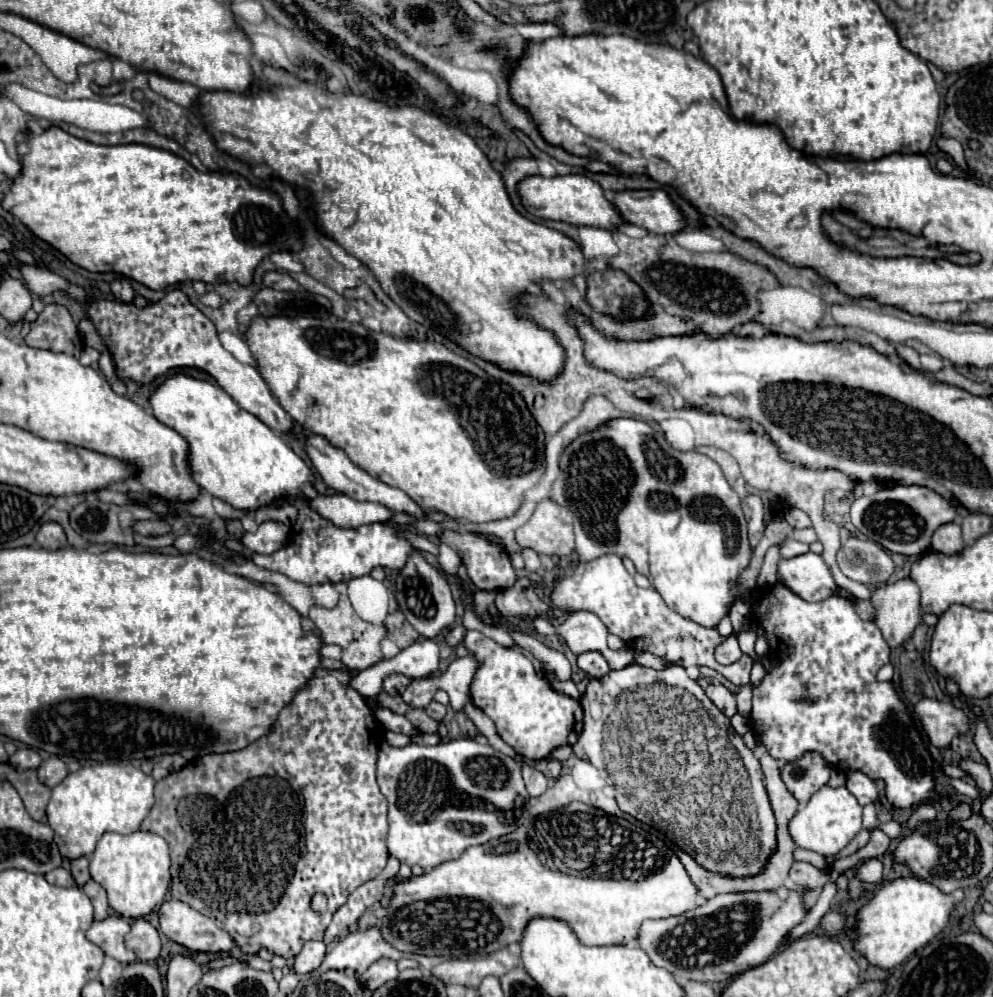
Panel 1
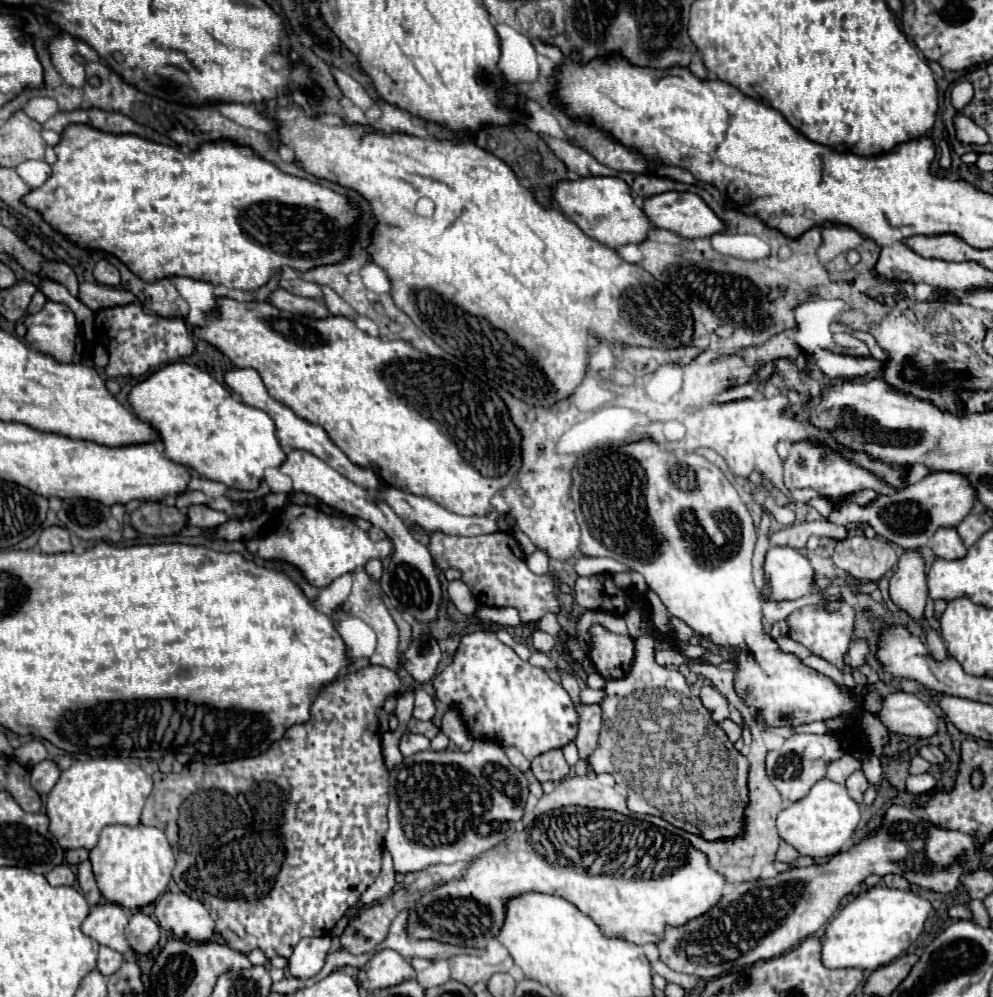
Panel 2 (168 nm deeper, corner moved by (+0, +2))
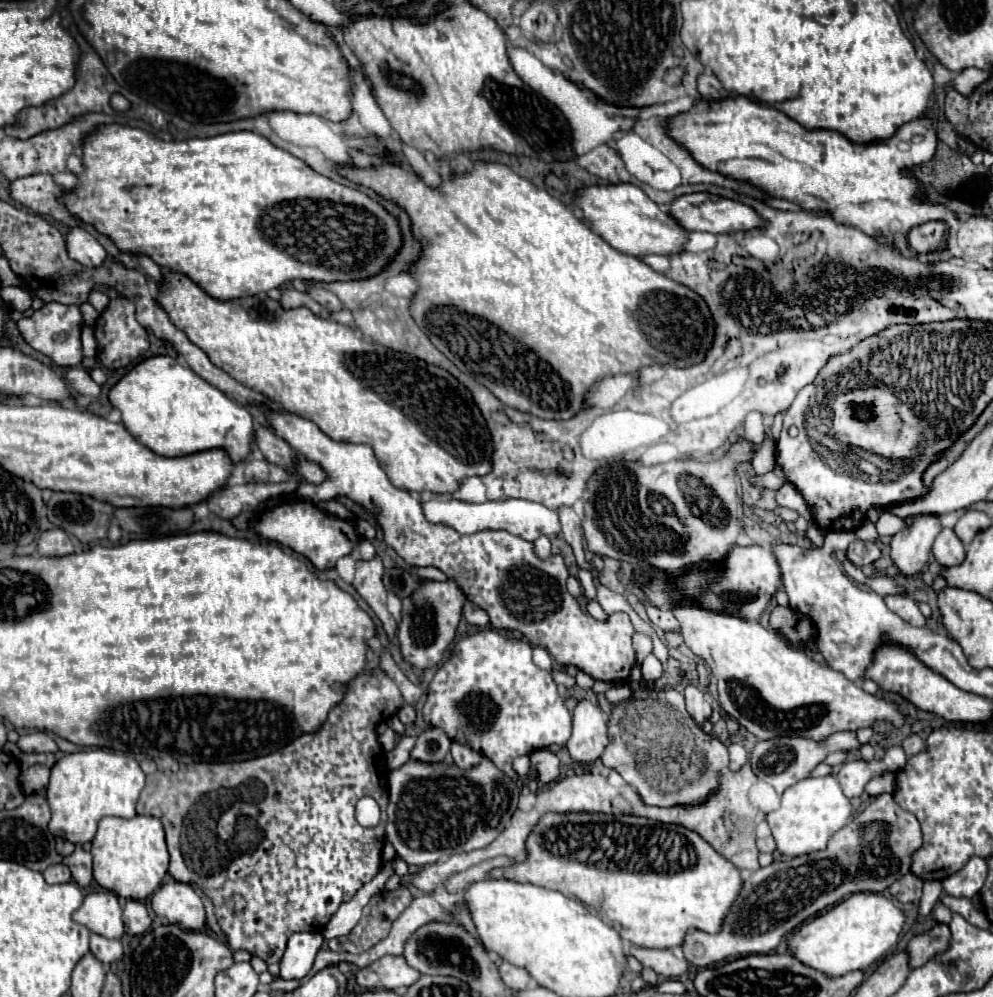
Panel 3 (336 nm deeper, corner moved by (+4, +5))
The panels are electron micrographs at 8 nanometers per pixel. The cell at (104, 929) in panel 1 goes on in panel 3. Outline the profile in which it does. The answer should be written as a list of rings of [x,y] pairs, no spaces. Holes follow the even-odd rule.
[[[98,891],[86,895],[82,907],[72,915],[72,919],[106,939],[122,939],[122,912],[123,907],[114,893]]]

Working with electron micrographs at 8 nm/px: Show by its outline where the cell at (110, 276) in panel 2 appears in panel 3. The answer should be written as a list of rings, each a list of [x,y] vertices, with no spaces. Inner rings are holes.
[[[74,227],[70,231],[66,245],[68,245],[70,259],[74,259],[74,261],[78,261],[78,263],[82,263],[84,267],[90,267],[90,269],[102,267],[106,257],[108,257],[104,247],[82,227]]]

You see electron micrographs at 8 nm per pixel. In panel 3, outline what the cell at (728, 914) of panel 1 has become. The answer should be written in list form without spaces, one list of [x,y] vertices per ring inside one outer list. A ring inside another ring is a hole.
[[[882,793],[876,799],[872,799],[872,803],[856,819],[852,819],[846,827],[842,827],[830,839],[828,849],[792,857],[792,859],[784,859],[784,861],[774,861],[772,865],[760,867],[758,871],[754,871],[752,877],[748,877],[744,881],[736,901],[732,903],[730,911],[726,913],[724,921],[722,921],[722,927],[718,933],[710,935],[700,929],[690,929],[686,933],[684,943],[682,943],[684,957],[694,967],[704,969],[704,967],[712,967],[716,963],[740,959],[746,955],[770,953],[780,945],[780,941],[788,933],[792,933],[796,927],[800,927],[806,919],[840,903],[844,897],[848,897],[856,891],[876,891],[876,893],[886,891],[896,879],[904,877],[912,869],[912,857],[920,847],[922,847],[922,831],[920,831],[918,819],[910,811],[902,809],[894,801],[892,795]]]

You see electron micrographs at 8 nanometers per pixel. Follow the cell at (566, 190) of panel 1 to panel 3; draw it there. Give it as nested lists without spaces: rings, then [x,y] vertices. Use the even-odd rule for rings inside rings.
[[[610,183],[610,185],[590,185],[576,191],[576,207],[582,211],[582,221],[600,235],[614,249],[628,255],[670,255],[682,251],[688,233],[654,201],[650,201],[640,187],[632,183]]]

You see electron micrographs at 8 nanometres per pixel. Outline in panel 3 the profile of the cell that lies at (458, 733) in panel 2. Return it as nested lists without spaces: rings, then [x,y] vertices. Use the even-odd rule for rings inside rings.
[[[452,743],[452,757],[454,757],[454,763],[458,767],[464,767],[464,769],[474,767],[480,761],[480,757],[478,757],[476,751],[472,751],[470,747],[460,745],[460,743]]]

